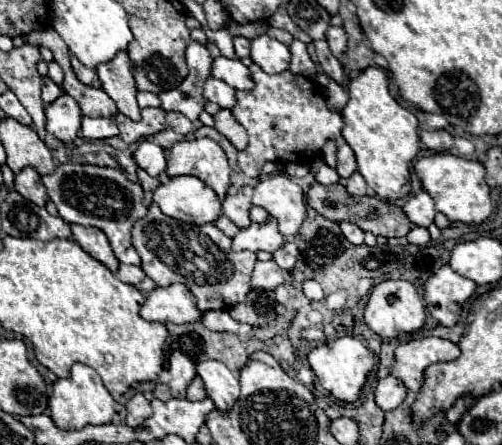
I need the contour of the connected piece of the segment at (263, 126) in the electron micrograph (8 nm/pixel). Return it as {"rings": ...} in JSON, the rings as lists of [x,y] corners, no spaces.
{"rings":[[[258,65],[250,67],[254,89],[236,91],[236,105],[232,109],[238,123],[248,131],[248,147],[238,153],[238,167],[248,177],[260,177],[262,165],[266,161],[300,161],[302,157],[316,159],[322,153],[322,147],[330,139],[338,139],[344,127],[340,113],[334,113],[326,107],[324,89],[312,79],[292,75],[290,71],[270,75]]]}

